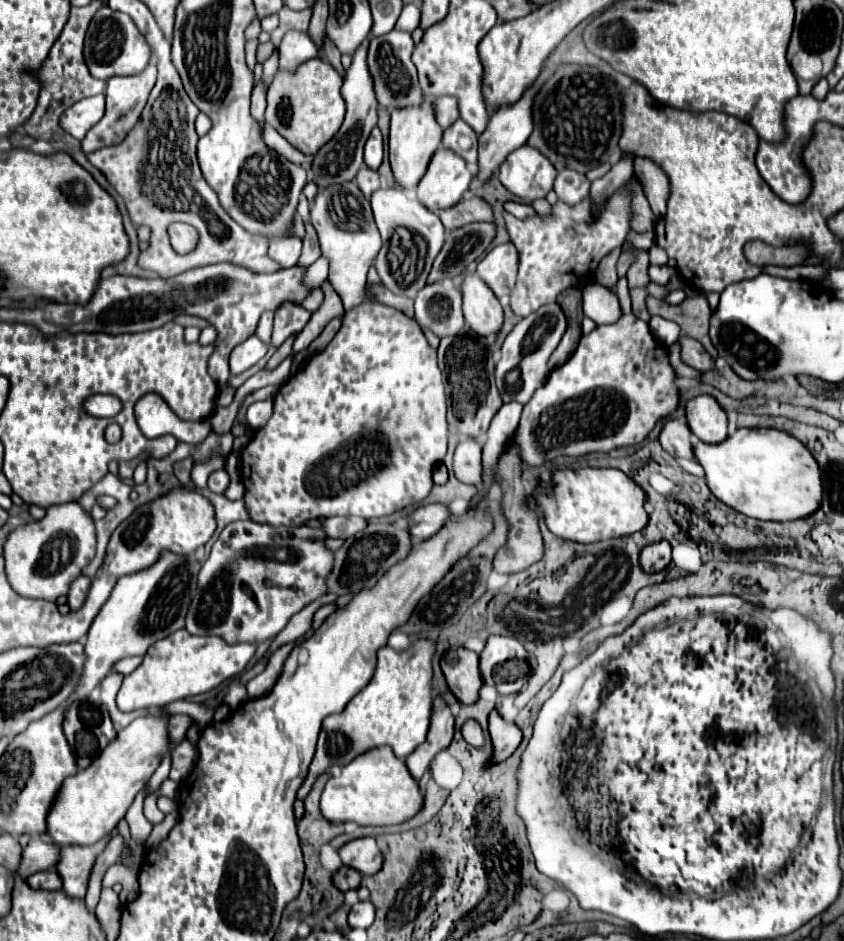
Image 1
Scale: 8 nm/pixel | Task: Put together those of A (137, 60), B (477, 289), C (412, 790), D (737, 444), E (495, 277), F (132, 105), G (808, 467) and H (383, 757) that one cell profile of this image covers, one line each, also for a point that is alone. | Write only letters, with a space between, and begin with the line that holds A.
A
B
C H
D G
E
F

